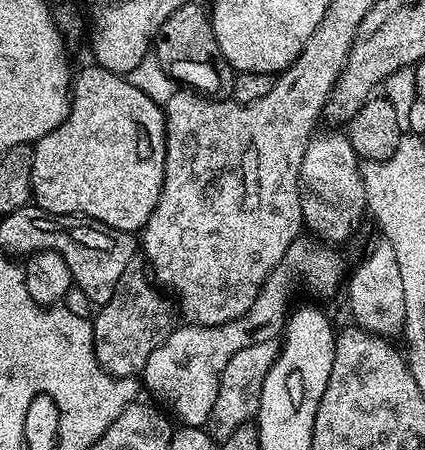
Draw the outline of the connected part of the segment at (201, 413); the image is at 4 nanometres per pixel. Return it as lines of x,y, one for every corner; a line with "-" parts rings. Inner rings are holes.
299,237
288,249
288,253
284,253
282,260
274,266
274,271
264,281
256,301
252,301
252,309
248,309
248,313
224,325
175,326
174,332
159,347
152,349
152,357
148,357
148,365
144,365
142,370
141,382
145,390
147,387
155,395
153,398
171,416
178,415
177,422
181,426
205,428
209,424
224,365
228,365
228,361
232,361
232,357
236,357
240,349
248,349
264,341
275,341
283,334
288,318
286,302
290,299
290,290
294,283
302,279
303,285
322,299
336,294
338,286
340,291
344,275
342,279
342,271
338,268
338,255
330,248
333,246
314,237
306,238

